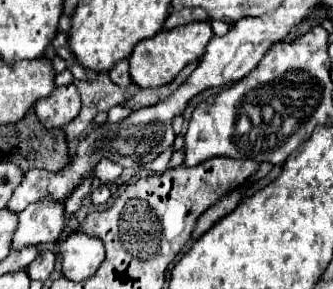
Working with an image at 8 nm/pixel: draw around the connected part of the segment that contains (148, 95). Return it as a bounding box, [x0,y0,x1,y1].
[128,61,200,109]

